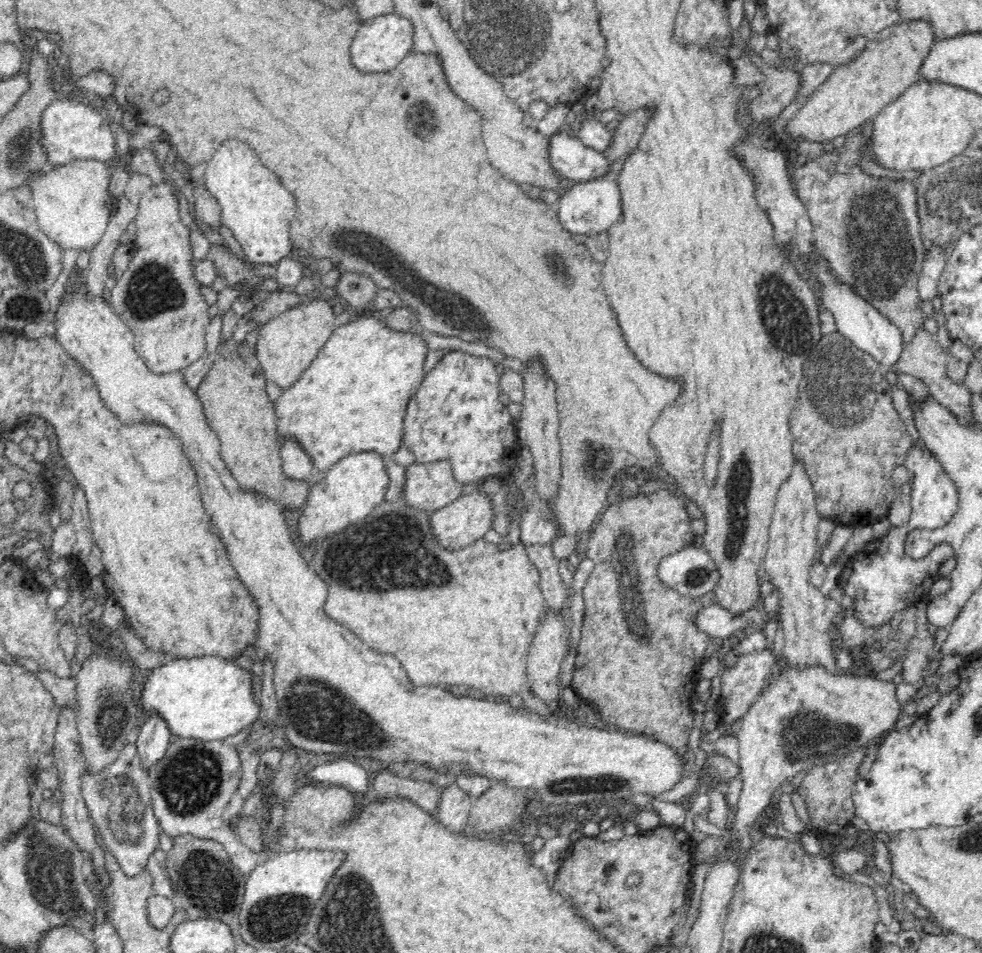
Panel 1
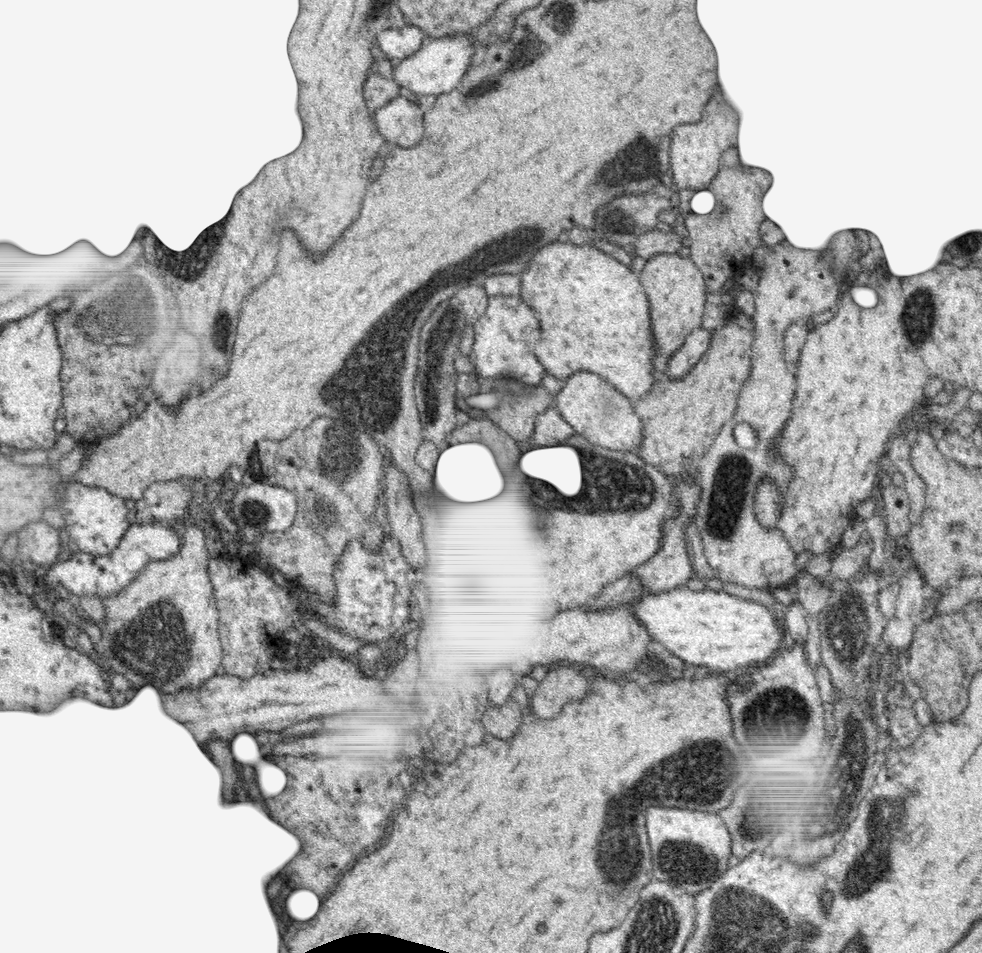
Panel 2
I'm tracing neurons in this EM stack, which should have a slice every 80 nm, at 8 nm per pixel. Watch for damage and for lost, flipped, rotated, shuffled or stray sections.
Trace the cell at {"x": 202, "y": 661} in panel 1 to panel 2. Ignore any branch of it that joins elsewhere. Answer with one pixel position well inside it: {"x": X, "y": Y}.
{"x": 716, "y": 629}

